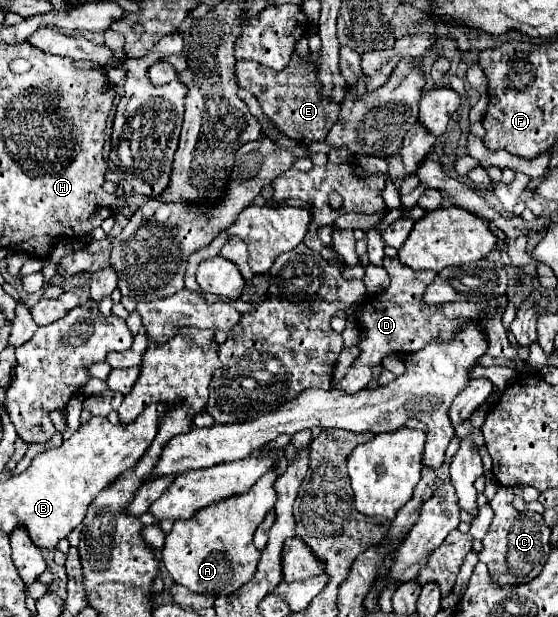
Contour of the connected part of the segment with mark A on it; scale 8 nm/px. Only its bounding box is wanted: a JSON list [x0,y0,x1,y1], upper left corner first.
[162,464,278,598]

